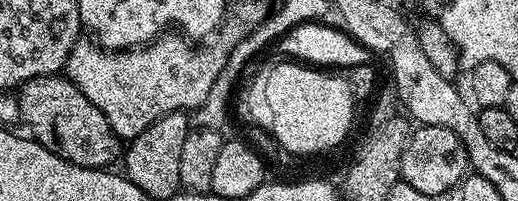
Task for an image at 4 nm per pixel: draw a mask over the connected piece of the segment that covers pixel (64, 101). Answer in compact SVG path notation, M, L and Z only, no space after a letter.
M67 76L35 77L19 86L18 117L36 128L34 139L54 155L87 169L103 169L121 156L122 141L106 123L106 115L82 95L82 91Z

